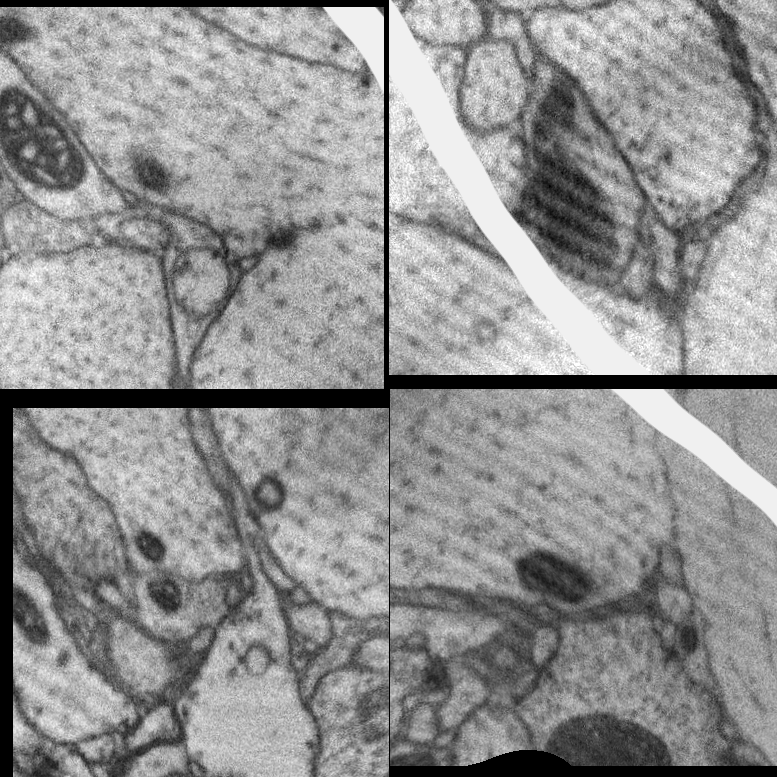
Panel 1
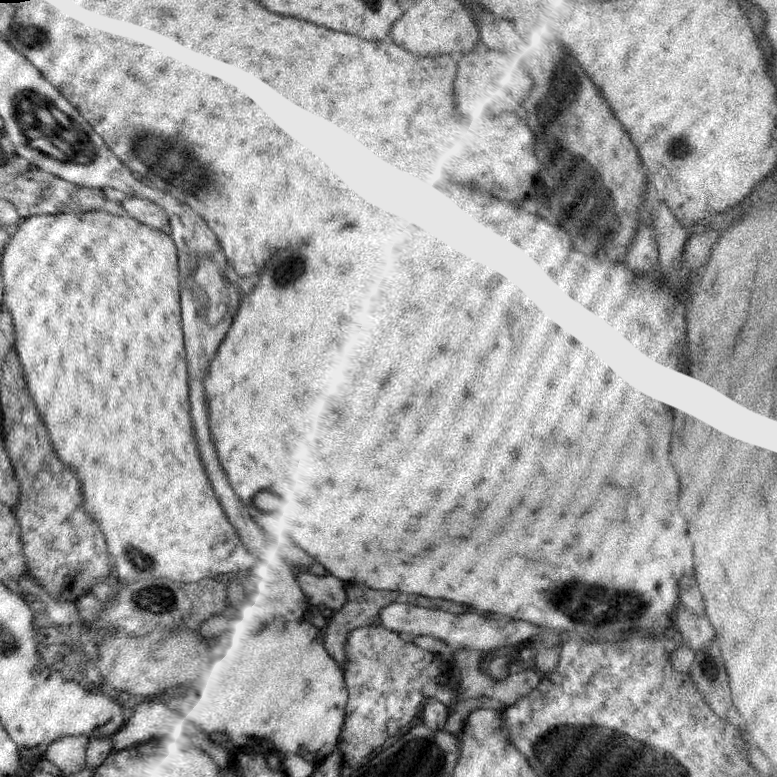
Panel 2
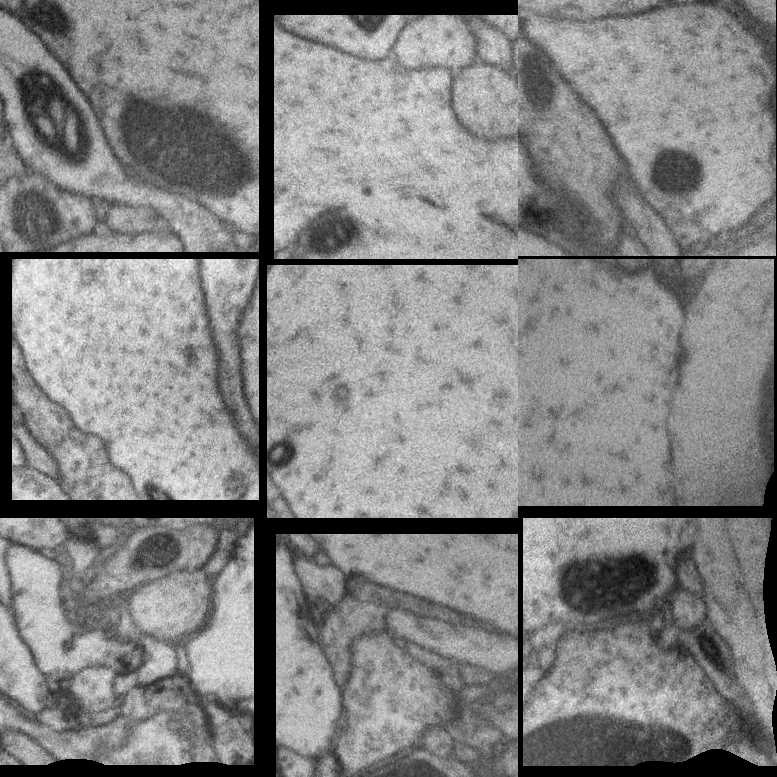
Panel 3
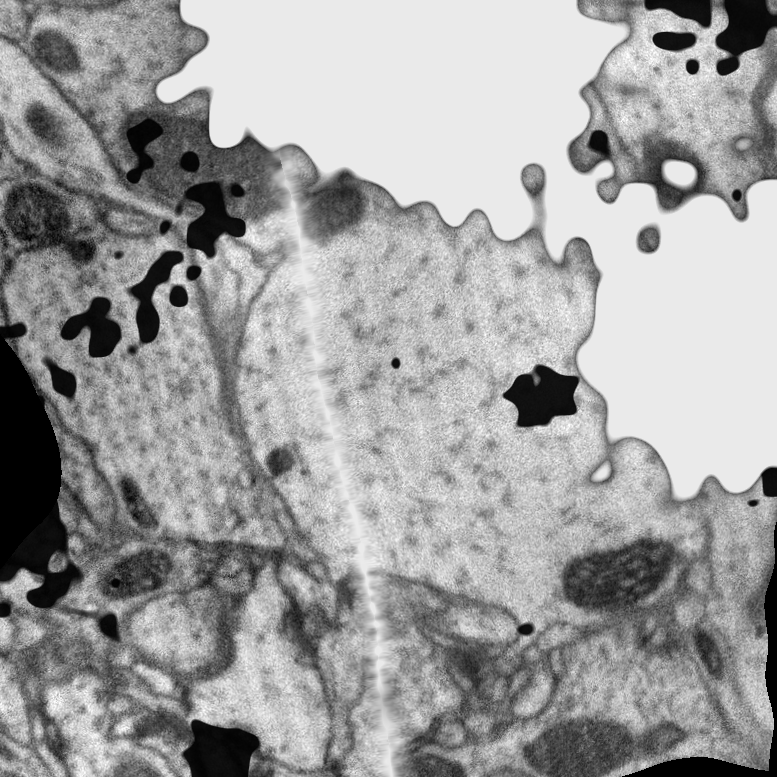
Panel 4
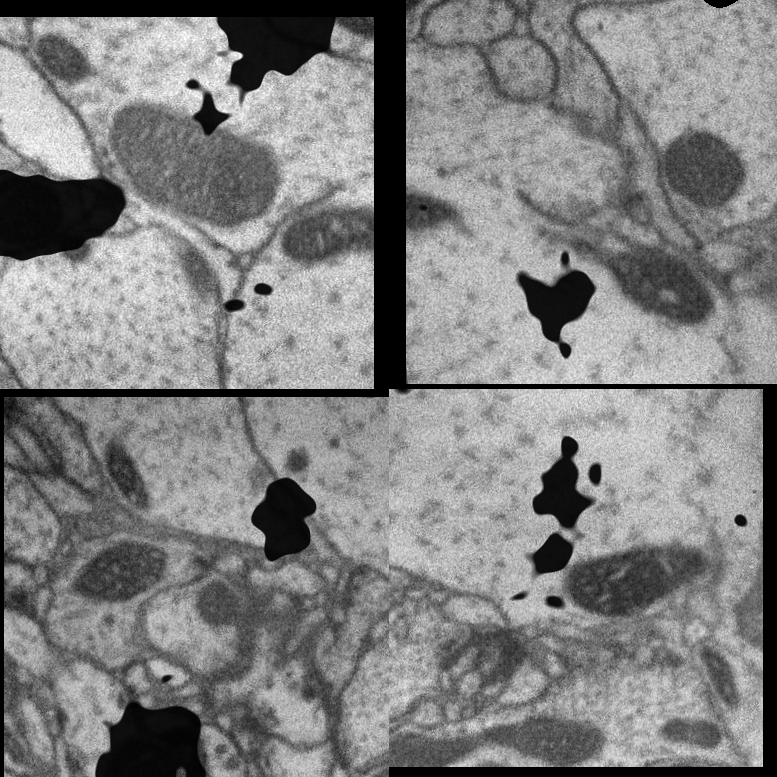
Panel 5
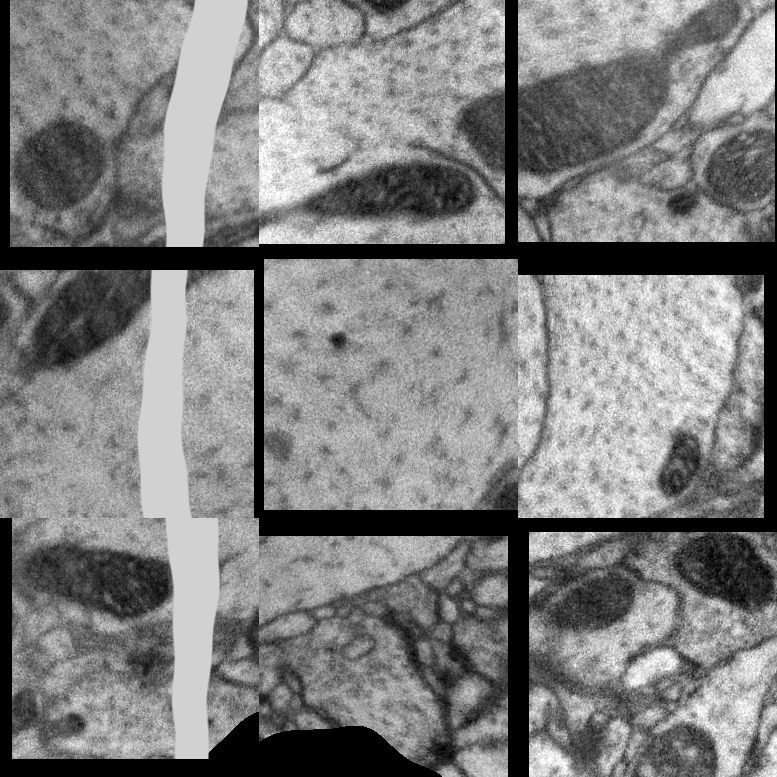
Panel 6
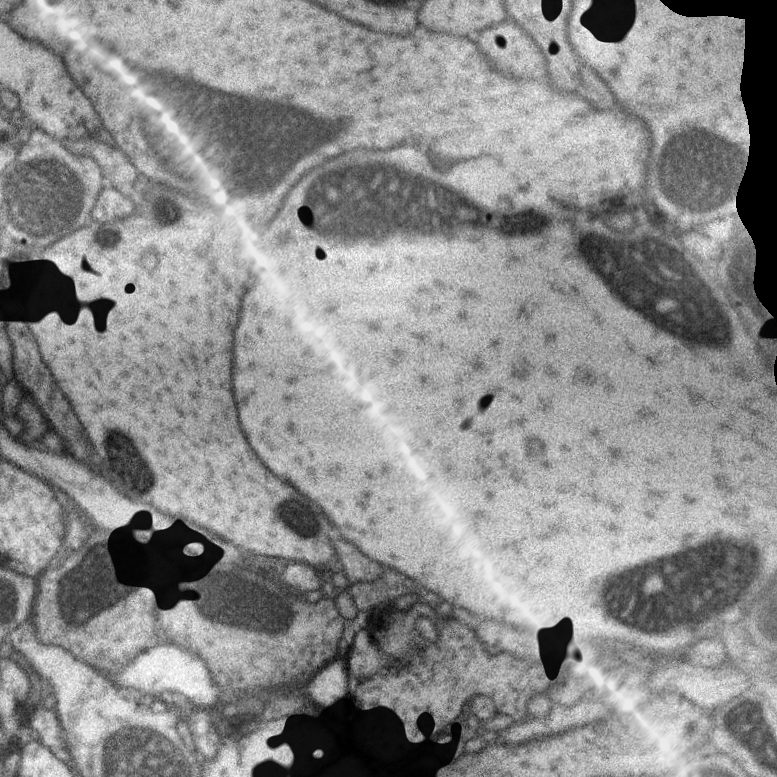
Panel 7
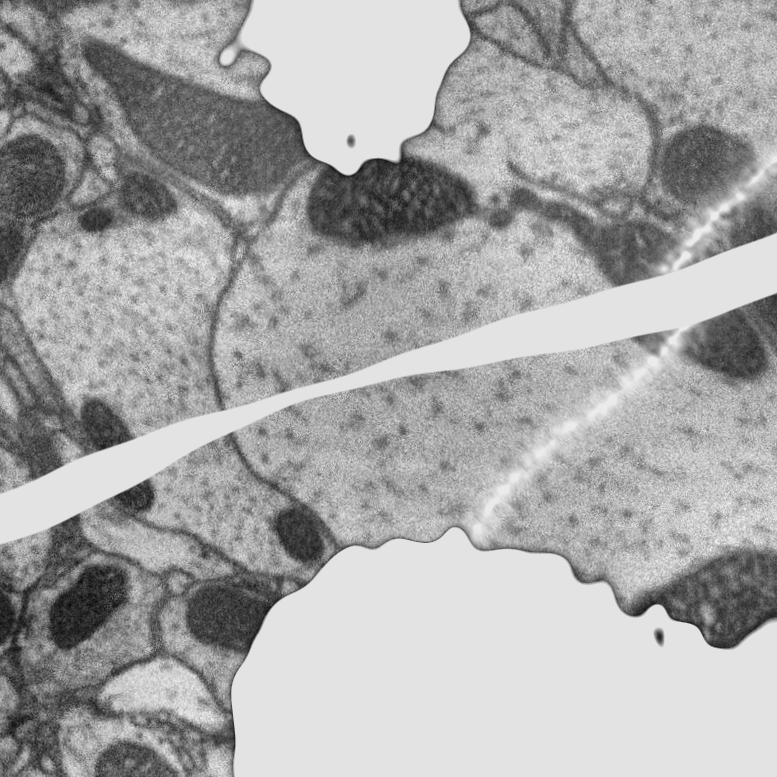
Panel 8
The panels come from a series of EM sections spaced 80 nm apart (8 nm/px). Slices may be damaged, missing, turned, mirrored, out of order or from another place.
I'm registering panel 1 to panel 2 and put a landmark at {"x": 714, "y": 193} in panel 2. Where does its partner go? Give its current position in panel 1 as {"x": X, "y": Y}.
{"x": 705, "y": 194}

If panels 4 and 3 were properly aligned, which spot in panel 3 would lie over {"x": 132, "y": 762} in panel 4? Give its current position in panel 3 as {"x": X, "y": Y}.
{"x": 142, "y": 729}

